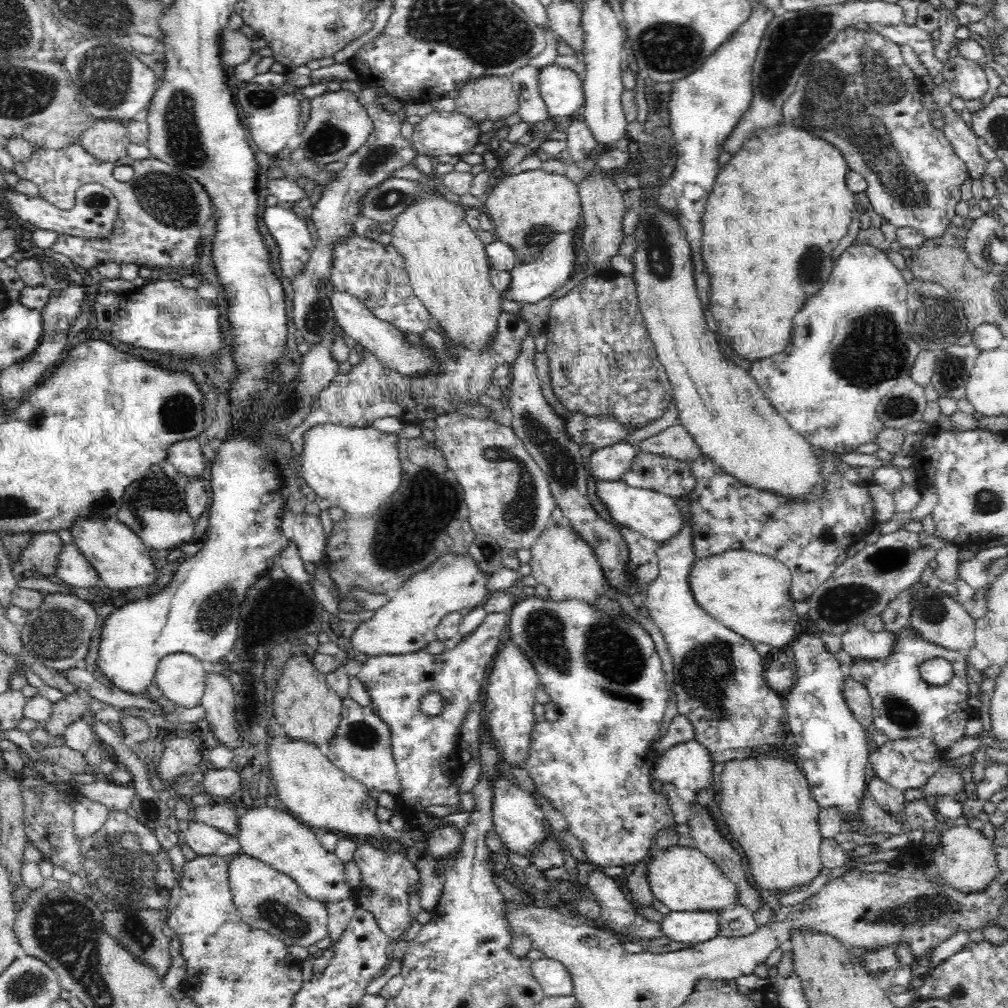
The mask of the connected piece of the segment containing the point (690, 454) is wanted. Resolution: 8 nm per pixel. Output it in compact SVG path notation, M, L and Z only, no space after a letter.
M681 425L667 429L637 443L639 451L652 451L686 462L692 462L703 455L694 437Z

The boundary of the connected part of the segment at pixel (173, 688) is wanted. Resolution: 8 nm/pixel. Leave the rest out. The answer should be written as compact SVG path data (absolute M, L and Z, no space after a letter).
M168 654L159 662L153 682L178 709L194 708L205 693L207 671L207 664L192 655Z

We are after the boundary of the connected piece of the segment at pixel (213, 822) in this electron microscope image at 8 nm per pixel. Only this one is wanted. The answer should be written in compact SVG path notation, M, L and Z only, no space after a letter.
M216 801L194 809L194 821L198 821L222 830L224 834L236 835L238 817L225 801Z

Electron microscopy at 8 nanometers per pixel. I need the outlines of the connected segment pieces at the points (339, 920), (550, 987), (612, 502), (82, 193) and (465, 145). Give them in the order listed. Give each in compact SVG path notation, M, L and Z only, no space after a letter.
M353 896L346 900L329 902L325 905L327 906L328 911L327 929L331 942L329 944L330 947L326 949L326 952L324 951L321 954L330 958L335 951L335 945L337 944L338 939L342 936L344 930L346 930L348 923L352 920L352 916L354 916L354 912L358 906L356 899Z
M542 958L532 963L531 970L546 996L575 996L572 976L560 962Z
M622 479L618 481L597 481L596 494L606 505L608 512L612 515L612 519L618 524L622 524L622 526L634 530L636 533L641 533L648 540L656 542L658 545L666 544L672 537L678 537L687 526L687 520L682 518L683 514L677 500L652 490L633 489L632 486L628 486Z
M88 183L77 192L75 205L70 210L62 210L40 196L28 196L9 187L3 191L4 199L19 220L26 220L37 228L54 230L58 234L82 235L82 237L105 238L113 228L113 222L117 215L118 199L114 193L104 185Z
M433 111L413 124L410 142L418 155L437 157L442 154L469 153L478 144L479 125L465 114Z

